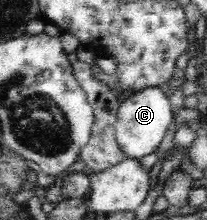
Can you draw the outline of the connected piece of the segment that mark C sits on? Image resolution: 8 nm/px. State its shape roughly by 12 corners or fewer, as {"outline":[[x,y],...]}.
{"outline":[[160,85],[119,103],[113,125],[134,159],[159,147],[172,105]]}

